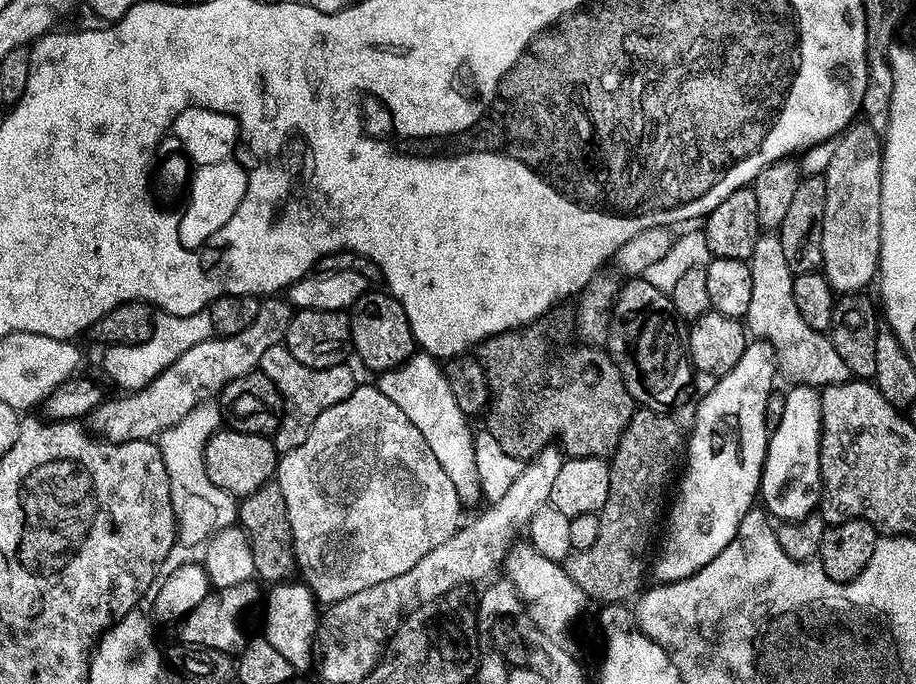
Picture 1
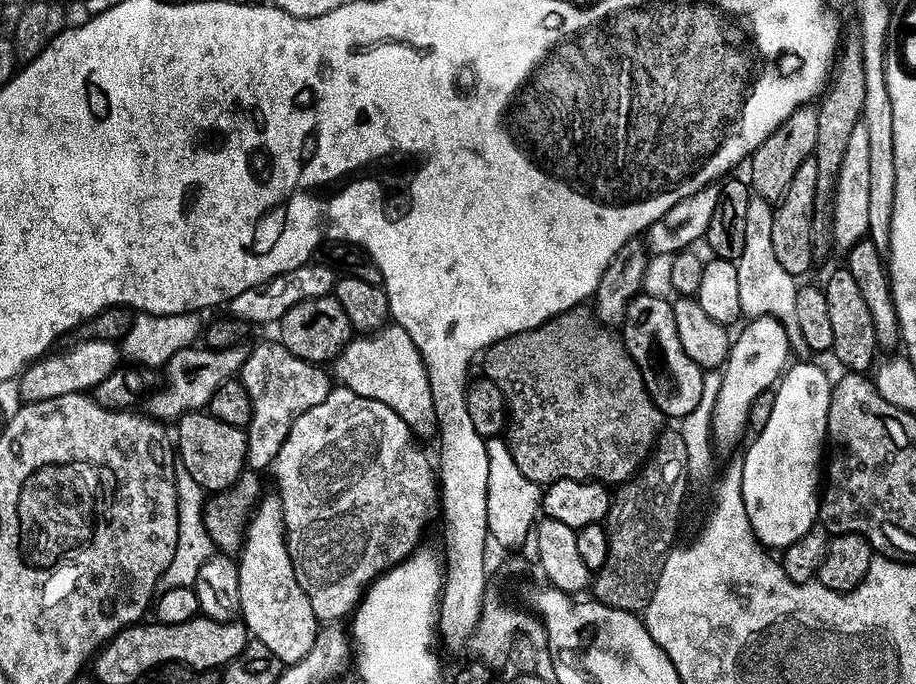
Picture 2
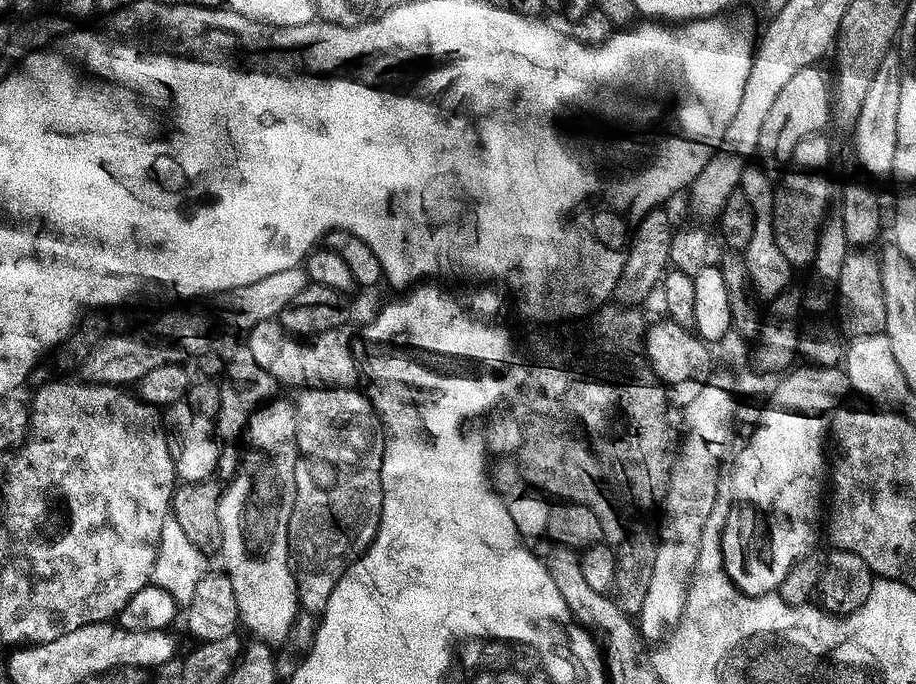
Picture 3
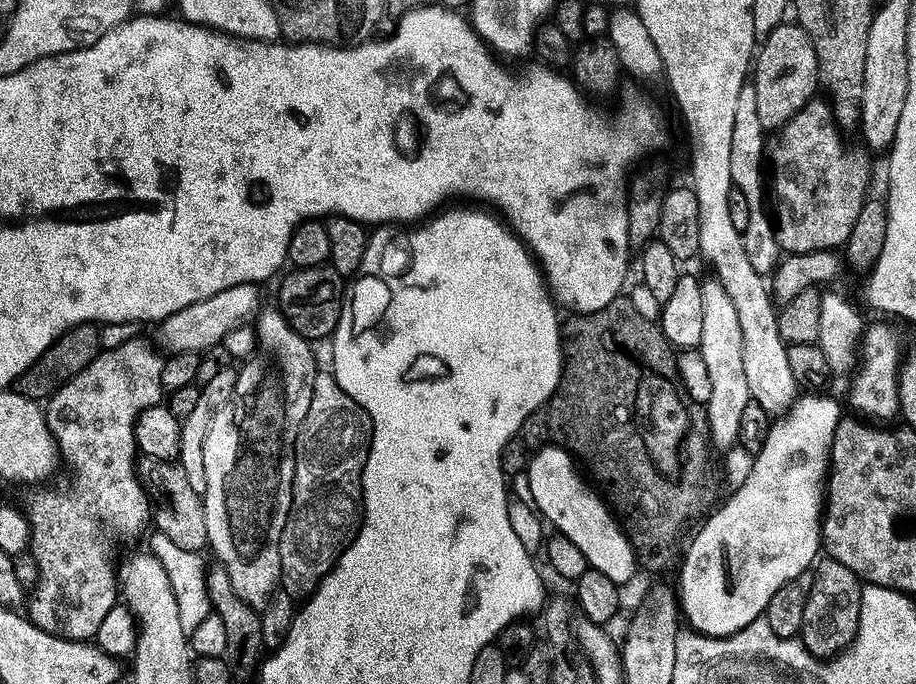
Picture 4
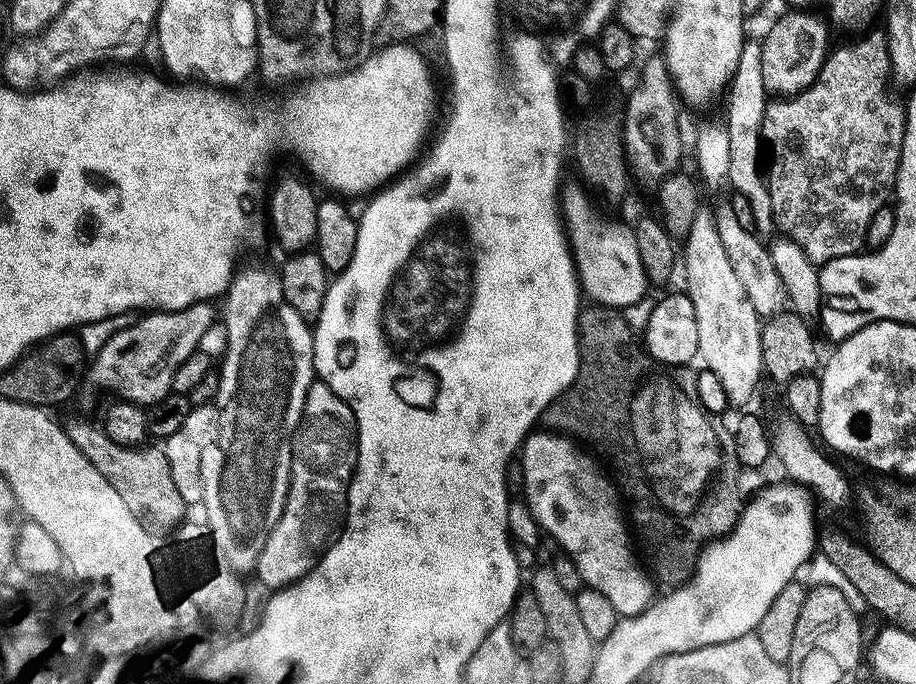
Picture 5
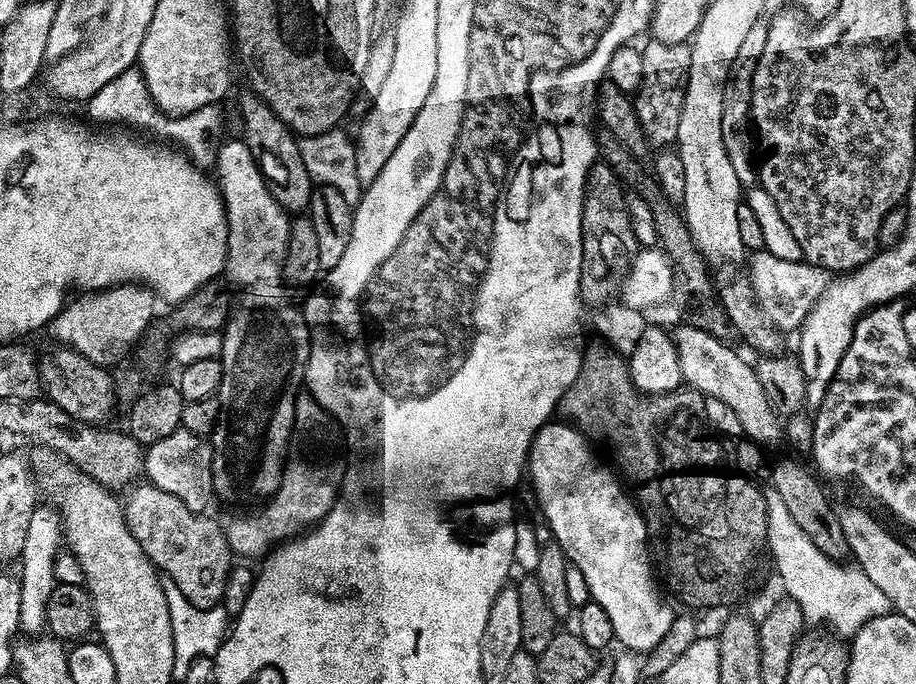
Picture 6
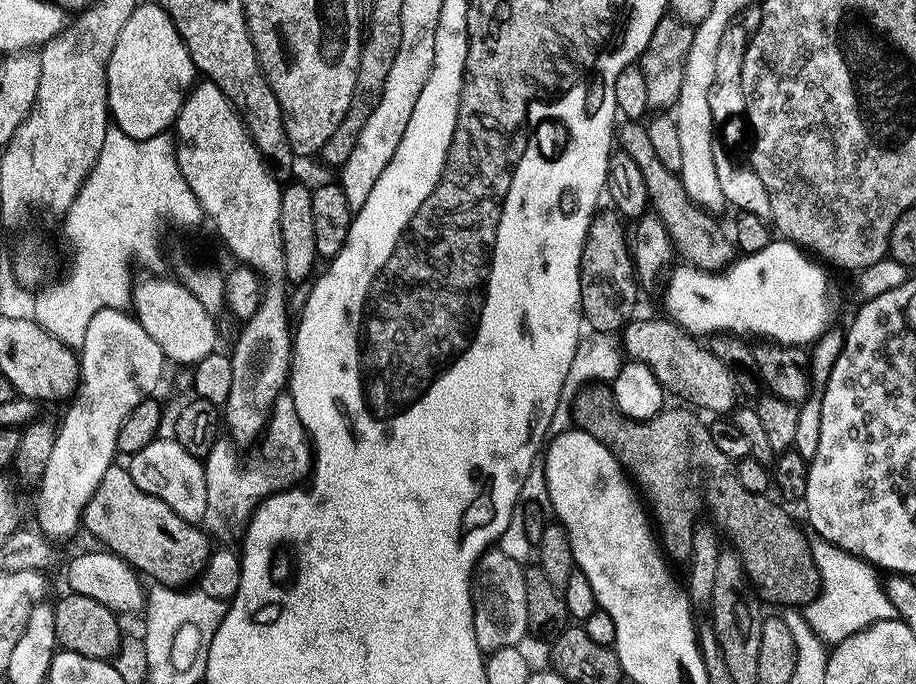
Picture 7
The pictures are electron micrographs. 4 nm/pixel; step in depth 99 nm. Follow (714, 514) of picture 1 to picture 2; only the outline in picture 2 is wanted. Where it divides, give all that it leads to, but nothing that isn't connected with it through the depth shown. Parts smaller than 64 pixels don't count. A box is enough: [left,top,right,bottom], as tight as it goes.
[712,316,791,449]

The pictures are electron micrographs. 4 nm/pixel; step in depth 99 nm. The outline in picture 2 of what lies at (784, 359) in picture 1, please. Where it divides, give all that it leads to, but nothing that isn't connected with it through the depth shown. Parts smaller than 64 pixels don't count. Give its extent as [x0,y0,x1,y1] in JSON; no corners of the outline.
[736,195,805,349]

